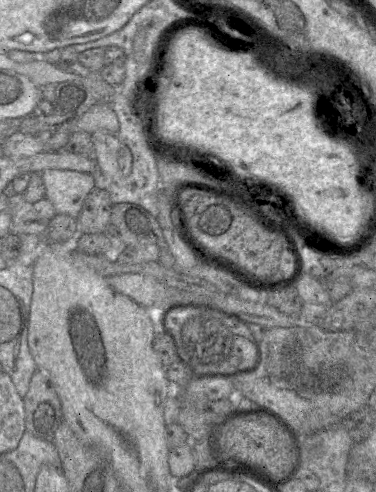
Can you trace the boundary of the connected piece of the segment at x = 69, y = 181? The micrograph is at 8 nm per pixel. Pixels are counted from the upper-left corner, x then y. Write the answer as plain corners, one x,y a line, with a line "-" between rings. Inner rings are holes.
48,169
41,173
45,197
52,203
56,214
77,219
84,200
95,188
95,180
89,173
71,170

